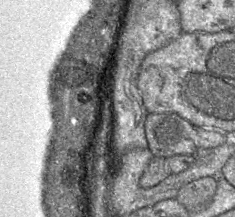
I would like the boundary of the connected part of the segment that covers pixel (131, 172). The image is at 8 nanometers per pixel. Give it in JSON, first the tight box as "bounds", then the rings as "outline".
{"bounds":[112,148,163,201],"outline":[[[136,148],[119,157],[116,156],[115,165],[119,162],[119,168],[115,169],[112,179],[114,199],[120,201],[124,187],[126,195],[152,195],[163,190],[162,182],[149,189],[140,186],[140,179],[153,157],[155,156],[148,148]]]}

